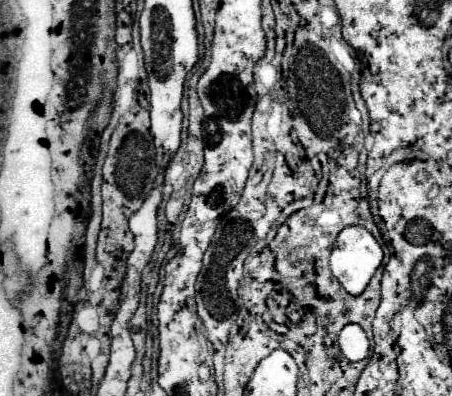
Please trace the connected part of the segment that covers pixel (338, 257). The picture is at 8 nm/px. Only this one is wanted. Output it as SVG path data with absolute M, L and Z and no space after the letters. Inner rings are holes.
M347 226L339 232L331 252L331 272L347 292L365 290L373 272L381 266L383 250L363 226Z

